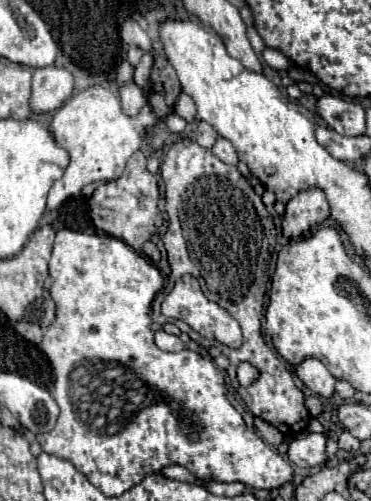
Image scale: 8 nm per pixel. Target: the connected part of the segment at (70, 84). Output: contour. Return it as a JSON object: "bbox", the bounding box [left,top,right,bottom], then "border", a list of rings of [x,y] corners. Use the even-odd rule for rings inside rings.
{"bbox":[30,68,74,114],"border":[[[40,68],[32,74],[32,96],[30,108],[34,114],[44,114],[60,108],[74,88],[74,78],[64,68]]]}

